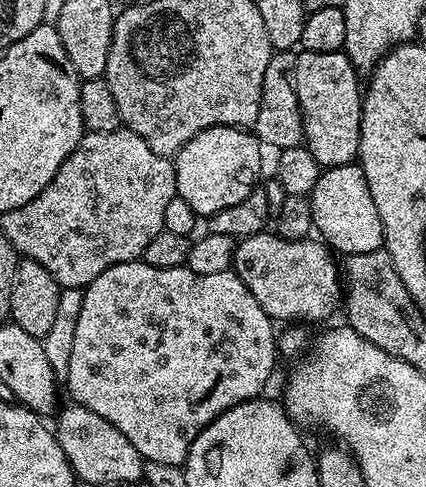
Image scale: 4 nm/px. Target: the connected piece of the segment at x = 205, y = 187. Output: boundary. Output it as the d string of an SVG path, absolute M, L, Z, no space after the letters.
M215 125L204 131L198 131L192 139L180 149L174 158L176 166L176 195L186 199L190 207L201 218L213 217L222 207L234 207L234 203L246 199L252 189L257 188L260 177L260 152L262 146L247 128L235 125Z

